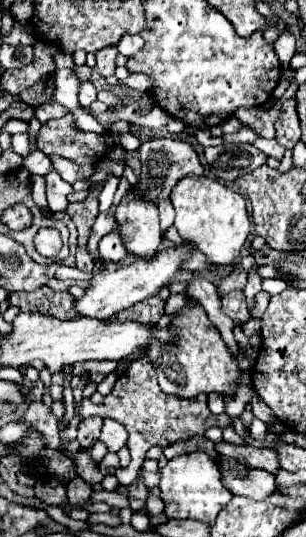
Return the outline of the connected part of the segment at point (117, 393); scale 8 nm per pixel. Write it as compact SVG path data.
M140 357L132 363L128 363L124 373L118 375L112 393L108 397L104 397L104 401L100 405L94 405L90 399L82 399L78 419L82 421L88 415L100 415L104 419L114 419L114 421L122 423L128 431L128 449L132 455L132 463L126 469L116 471L116 479L120 481L120 485L130 485L138 477L138 473L142 469L142 461L150 447L160 445L162 449L166 449L168 445L172 445L176 441L186 441L190 437L204 435L204 431L208 427L226 429L230 425L230 417L226 413L224 415L210 413L208 397L204 397L204 395L200 395L196 399L180 399L180 397L166 395L156 381L156 373L154 373L152 361L148 357Z

